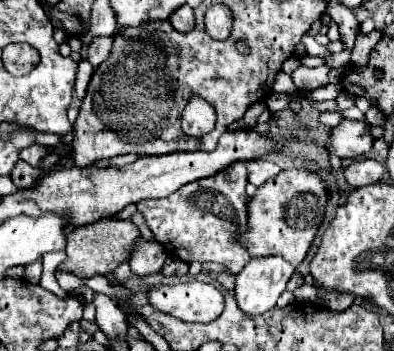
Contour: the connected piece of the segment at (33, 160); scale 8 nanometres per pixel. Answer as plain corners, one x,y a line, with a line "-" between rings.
33,144
29,146
29,150
21,150
21,160
25,160
31,166
39,166
43,156
47,156
47,150
41,144

